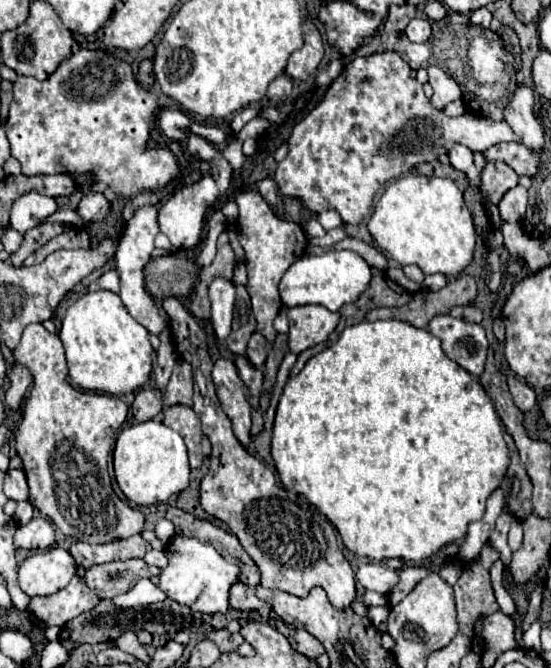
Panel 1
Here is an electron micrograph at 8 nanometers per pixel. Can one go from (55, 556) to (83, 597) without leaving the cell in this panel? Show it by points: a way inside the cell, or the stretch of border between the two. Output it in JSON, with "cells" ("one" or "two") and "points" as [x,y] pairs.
{"cells":"two","points":[[30,597],[55,594],[55,592],[59,592],[59,590],[67,586],[73,579],[73,576],[80,572]]}

